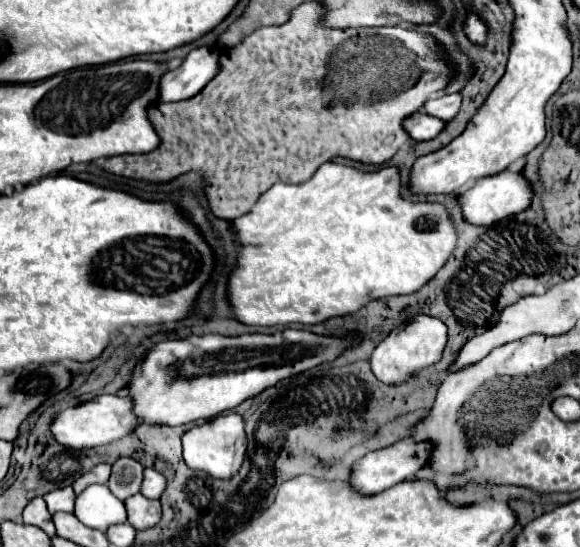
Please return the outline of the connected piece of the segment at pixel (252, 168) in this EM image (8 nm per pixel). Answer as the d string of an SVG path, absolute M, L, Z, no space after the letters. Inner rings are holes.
M307 2L307 4L301 4L299 10L293 12L291 22L281 24L281 26L259 28L253 34L249 34L247 38L243 38L241 44L221 50L221 54L219 54L219 64L221 64L219 74L197 96L193 96L189 100L181 100L181 102L171 102L171 104L151 102L151 106L147 108L147 116L151 116L155 132L161 138L161 142L159 142L161 146L155 148L149 154L127 154L127 156L109 158L109 160L103 162L105 172L135 178L135 180L145 180L145 182L153 182L153 184L165 184L165 182L175 180L181 174L199 170L203 174L203 180L205 180L205 196L207 196L211 214L217 216L217 218L223 218L223 220L235 220L235 218L247 214L251 210L251 206L259 200L259 194L269 190L275 182L289 182L289 184L305 182L315 174L315 170L321 164L331 162L333 158L349 158L349 160L361 162L361 164L383 164L383 162L387 162L391 156L395 156L395 152L403 144L409 142L409 136L403 130L401 122L407 116L411 116L413 112L421 110L429 96L441 92L447 86L449 76L453 74L453 66L443 60L441 48L435 44L435 40L427 34L419 34L417 30L405 30L405 28L399 28L399 26L333 30L333 28L321 26L319 24L321 18L323 18L323 8L315 2Z

